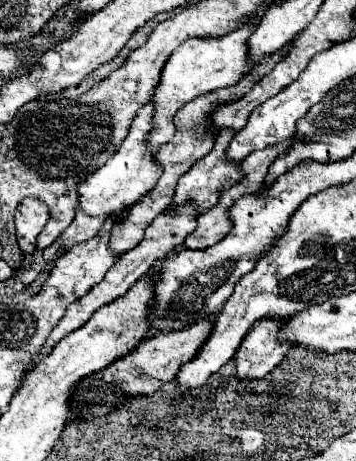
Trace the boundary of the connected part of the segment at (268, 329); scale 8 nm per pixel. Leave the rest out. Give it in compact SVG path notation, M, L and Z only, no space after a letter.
M264 318L254 324L234 356L238 378L262 378L288 354L290 346L278 342L278 326L282 326L282 322L286 320Z

